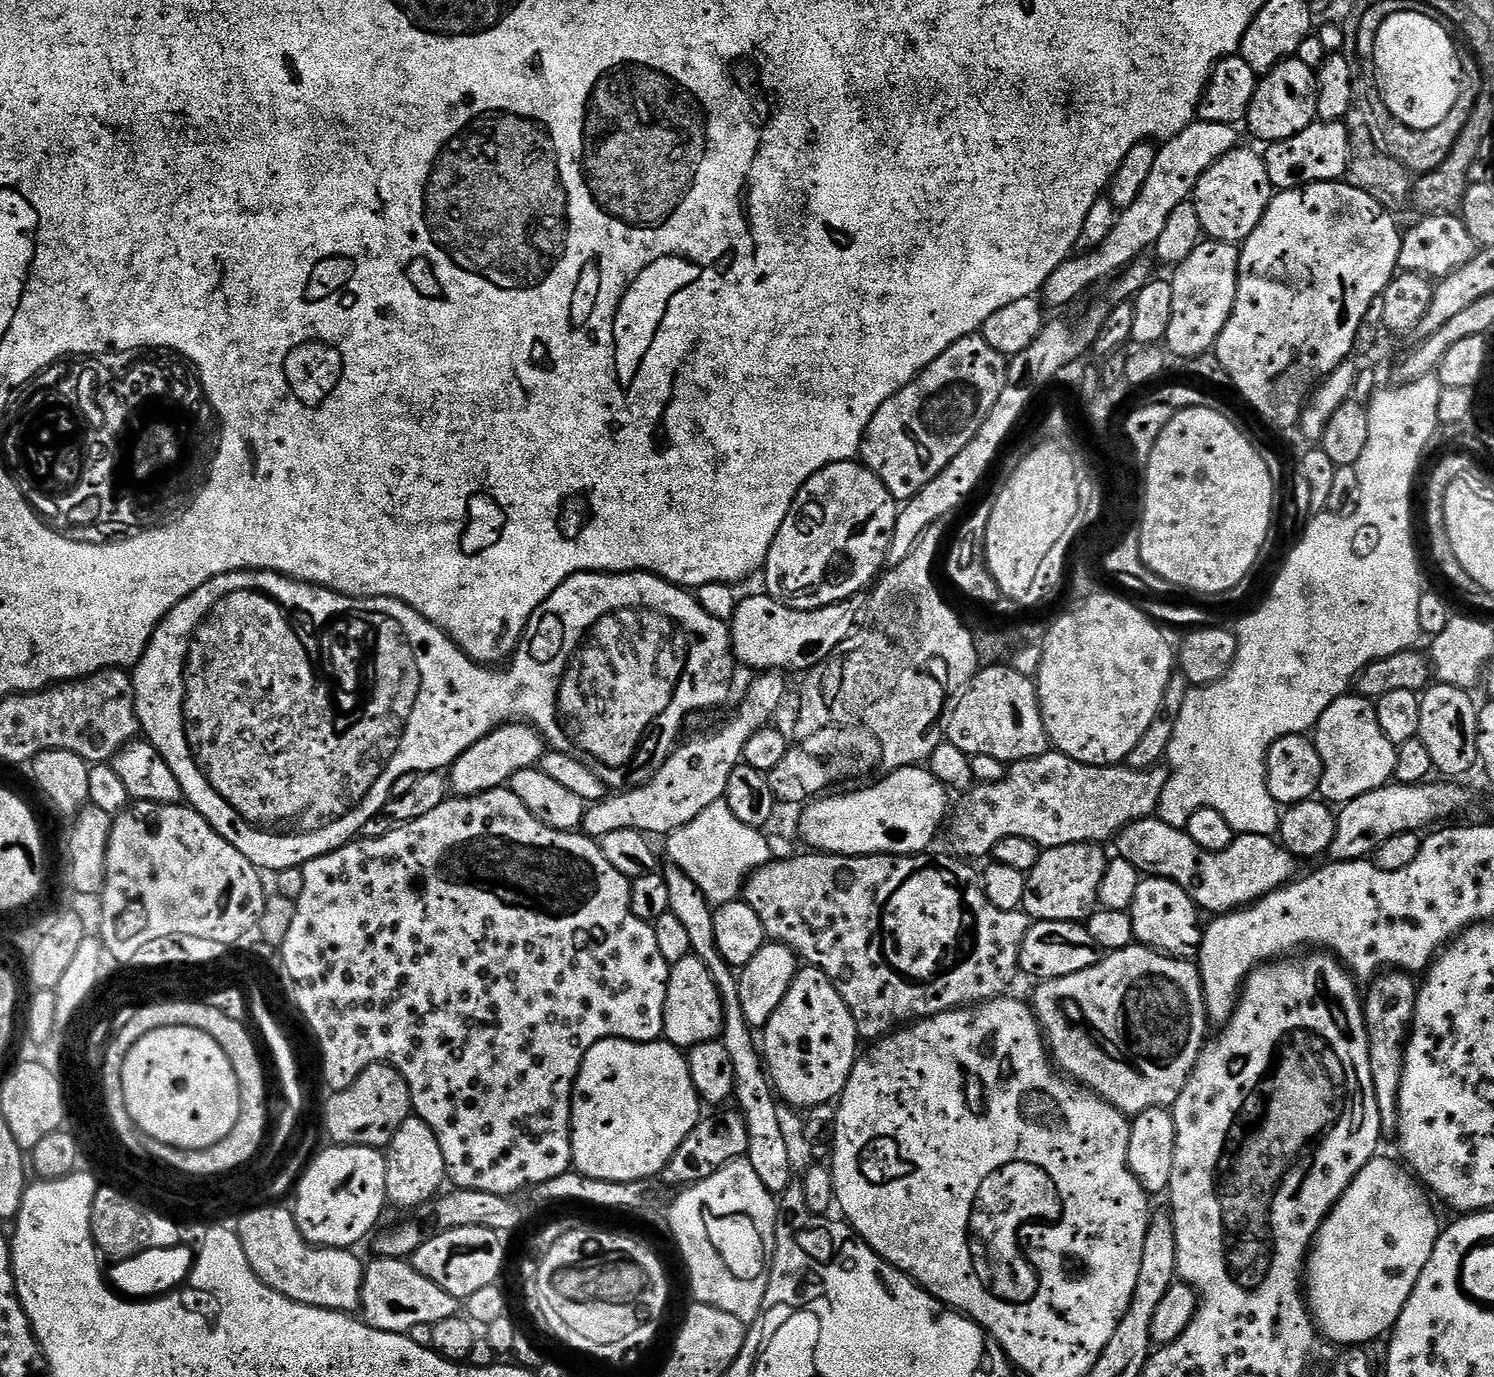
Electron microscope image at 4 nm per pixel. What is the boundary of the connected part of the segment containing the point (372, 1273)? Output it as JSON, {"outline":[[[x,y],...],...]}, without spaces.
{"outline":[[[376,1258],[373,1261],[364,1270],[360,1308],[364,1323],[374,1330],[406,1334],[414,1326],[437,1324],[461,1311],[461,1301],[446,1294],[446,1290],[430,1282],[430,1278],[418,1274],[418,1270],[414,1270],[407,1259]]]}

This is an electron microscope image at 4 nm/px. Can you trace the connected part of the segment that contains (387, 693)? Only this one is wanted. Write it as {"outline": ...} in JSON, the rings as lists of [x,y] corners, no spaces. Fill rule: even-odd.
{"outline":[[[249,570],[247,572],[231,572],[230,574],[222,574],[218,578],[210,578],[210,582],[198,586],[198,590],[194,590],[189,596],[182,598],[182,602],[178,602],[178,606],[174,606],[166,614],[166,618],[162,618],[162,622],[154,630],[152,640],[146,646],[146,650],[131,673],[131,677],[134,694],[136,695],[136,713],[140,719],[140,731],[146,737],[148,743],[156,747],[158,754],[162,754],[162,758],[166,758],[166,766],[170,766],[170,770],[174,770],[174,778],[178,778],[178,786],[182,786],[184,791],[184,800],[196,809],[198,815],[217,834],[222,838],[226,838],[226,842],[233,844],[249,862],[265,873],[275,874],[287,868],[299,868],[309,864],[314,858],[325,856],[328,852],[334,852],[338,848],[343,848],[353,837],[363,833],[366,822],[370,822],[370,818],[374,818],[384,809],[384,804],[392,796],[394,782],[398,782],[398,778],[402,778],[402,774],[438,772],[447,769],[466,749],[474,746],[474,742],[478,742],[486,733],[492,731],[493,728],[498,728],[500,725],[509,722],[527,722],[531,724],[543,736],[545,745],[551,751],[561,752],[567,756],[572,756],[575,760],[582,761],[587,768],[594,770],[596,777],[609,789],[627,790],[629,788],[641,788],[645,778],[656,776],[658,770],[662,770],[662,766],[677,747],[678,741],[681,739],[681,737],[679,738],[680,731],[684,728],[684,719],[691,712],[698,711],[699,708],[716,708],[719,704],[727,702],[728,691],[732,688],[732,671],[738,668],[738,664],[732,655],[732,634],[729,625],[725,621],[706,614],[706,610],[702,610],[702,606],[691,591],[680,588],[676,584],[671,584],[670,581],[663,580],[661,576],[653,576],[651,572],[579,572],[569,576],[566,582],[562,582],[562,586],[558,586],[558,590],[554,590],[554,594],[550,594],[550,598],[546,598],[546,602],[542,602],[542,606],[538,606],[538,610],[534,610],[534,614],[528,620],[528,625],[524,628],[520,644],[507,661],[506,667],[508,669],[505,672],[496,672],[500,670],[471,660],[441,628],[434,626],[422,614],[418,614],[409,604],[403,604],[401,600],[391,600],[385,596],[347,596],[329,588],[322,588],[318,584],[307,584],[301,580],[291,580],[289,576],[280,576],[277,572]]]}

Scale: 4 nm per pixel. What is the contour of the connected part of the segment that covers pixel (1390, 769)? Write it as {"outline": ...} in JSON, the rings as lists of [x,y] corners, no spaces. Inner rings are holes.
{"outline":[[[1345,694],[1324,711],[1314,729],[1316,749],[1322,758],[1324,773],[1319,795],[1329,805],[1343,806],[1370,790],[1378,790],[1394,777],[1397,745],[1382,734],[1376,705],[1359,694]]]}

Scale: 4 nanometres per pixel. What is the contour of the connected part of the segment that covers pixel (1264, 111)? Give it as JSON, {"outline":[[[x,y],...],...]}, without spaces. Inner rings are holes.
{"outline":[[[1289,58],[1259,77],[1254,98],[1248,107],[1246,125],[1263,142],[1294,138],[1306,126],[1317,123],[1318,106],[1317,69],[1306,66],[1306,62]]]}

